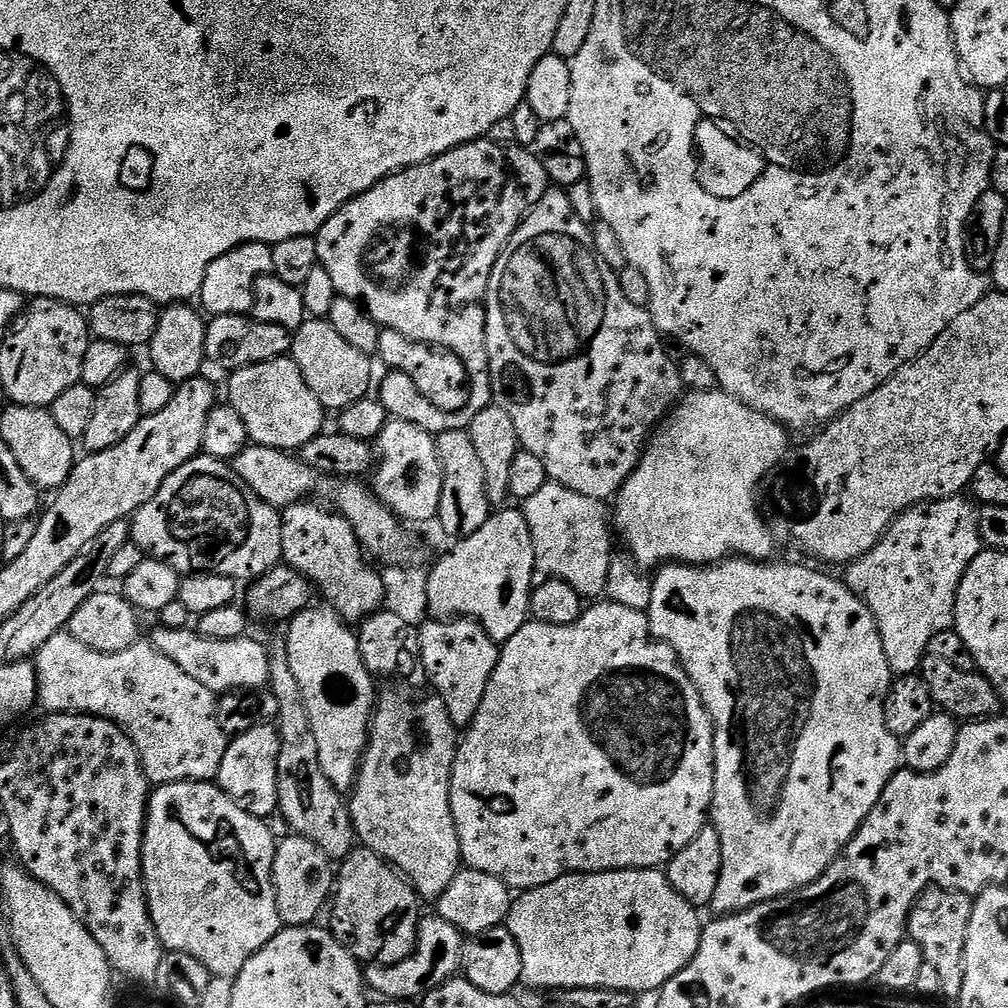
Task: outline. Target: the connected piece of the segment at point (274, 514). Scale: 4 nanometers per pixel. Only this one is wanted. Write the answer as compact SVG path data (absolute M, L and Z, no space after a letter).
M201 454L178 466L178 470L162 482L158 494L131 517L130 540L144 551L145 557L166 562L166 566L181 574L213 572L237 582L251 582L283 561L280 518L277 509L262 502L262 498L238 478L229 461Z

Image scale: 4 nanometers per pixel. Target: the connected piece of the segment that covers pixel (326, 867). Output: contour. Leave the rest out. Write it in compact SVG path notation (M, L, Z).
M289 834L279 841L272 867L272 885L278 902L279 918L287 927L307 927L315 923L334 886L334 868L328 856L305 836Z

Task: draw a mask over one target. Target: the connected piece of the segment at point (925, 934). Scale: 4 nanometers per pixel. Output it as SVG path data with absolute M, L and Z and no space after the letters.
M935 886L920 893L908 915L907 939L913 940L922 950L924 962L938 970L940 991L944 996L959 997L964 977L964 947L966 930L970 926L973 897L965 892L950 892Z

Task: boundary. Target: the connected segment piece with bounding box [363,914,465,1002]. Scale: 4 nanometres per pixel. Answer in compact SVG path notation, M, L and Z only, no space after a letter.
M439 914L421 915L416 945L414 950L402 962L397 964L369 964L363 969L364 982L369 989L377 993L377 997L386 1000L419 1001L424 993L434 986L442 986L442 982L453 979L461 971L464 963L465 937L446 918Z

